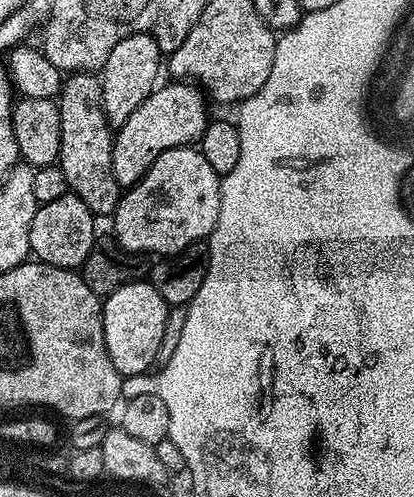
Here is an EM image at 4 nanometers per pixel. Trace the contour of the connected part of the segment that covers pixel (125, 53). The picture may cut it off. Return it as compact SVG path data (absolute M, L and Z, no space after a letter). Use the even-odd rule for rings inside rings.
M132 32L123 38L123 42L118 42L111 54L107 54L107 62L100 70L99 79L103 110L110 128L121 128L123 122L127 122L127 118L139 110L142 102L158 87L157 75L160 72L163 72L163 53L157 44L156 35L148 32Z

